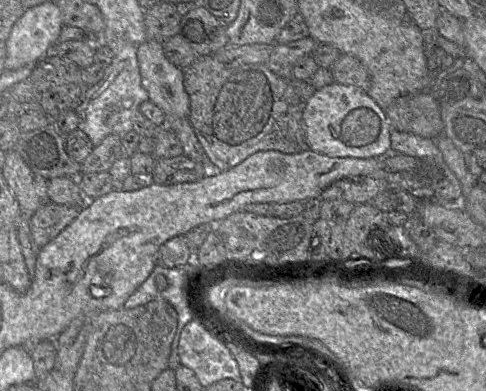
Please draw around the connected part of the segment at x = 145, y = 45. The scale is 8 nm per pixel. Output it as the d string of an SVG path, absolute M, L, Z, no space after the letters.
M147 38L137 50L137 60L142 85L149 94L149 100L156 104L168 119L188 118L190 99L183 83L183 69L167 58L162 43Z

